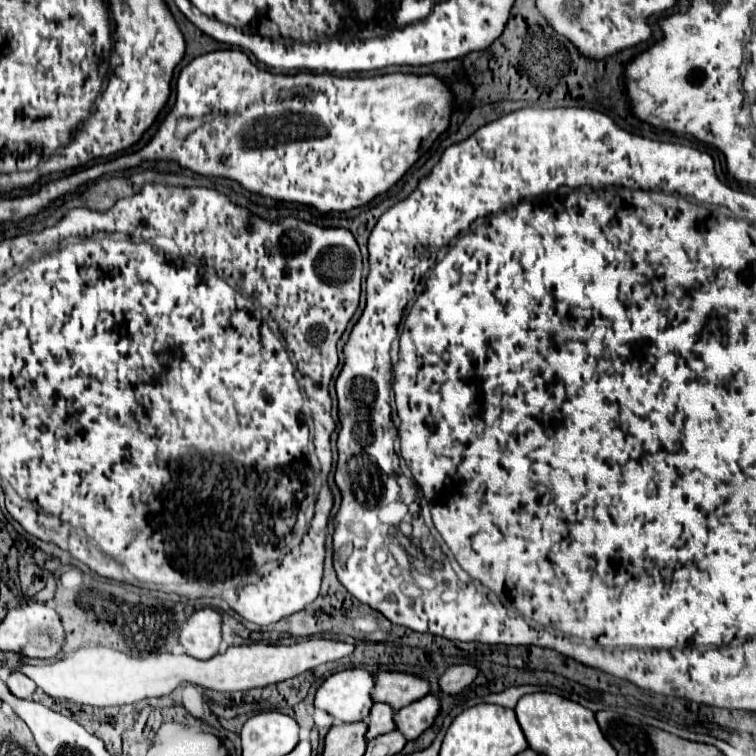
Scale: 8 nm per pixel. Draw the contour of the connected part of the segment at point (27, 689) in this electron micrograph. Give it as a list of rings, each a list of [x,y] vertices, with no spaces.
[[[13,673],[7,679],[7,685],[9,685],[11,693],[15,693],[21,699],[31,699],[29,695],[35,691],[35,683],[31,679],[27,679],[25,675],[21,675],[21,673]]]

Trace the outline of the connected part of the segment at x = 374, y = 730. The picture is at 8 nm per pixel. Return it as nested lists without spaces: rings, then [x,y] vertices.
[[[375,703],[371,707],[371,717],[369,717],[369,725],[367,725],[367,741],[375,739],[377,735],[391,733],[391,731],[395,731],[393,709],[385,703]]]

